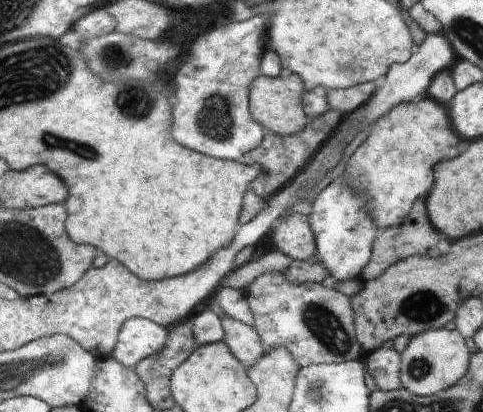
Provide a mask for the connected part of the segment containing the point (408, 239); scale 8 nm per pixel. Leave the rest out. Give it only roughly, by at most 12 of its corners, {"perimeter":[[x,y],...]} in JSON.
{"perimeter":[[425,201],[401,225],[380,229],[363,281],[409,255],[439,257]]}

